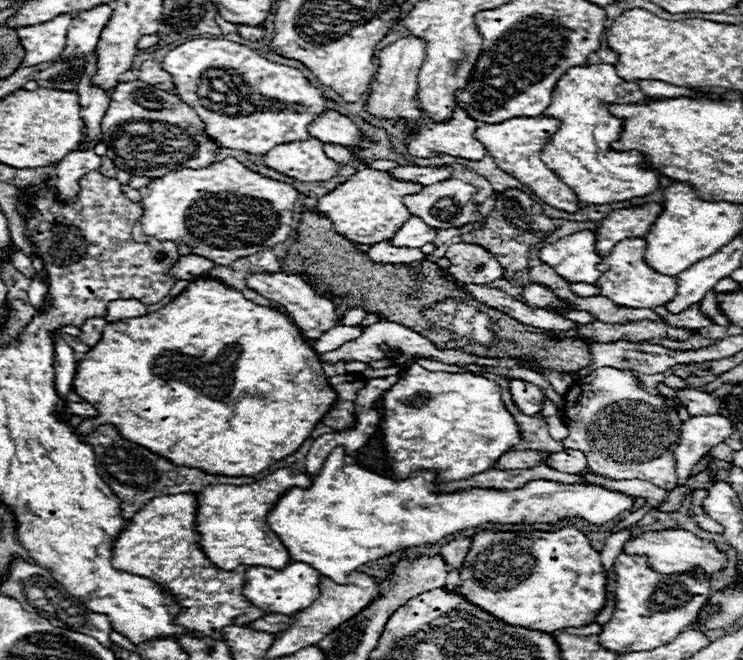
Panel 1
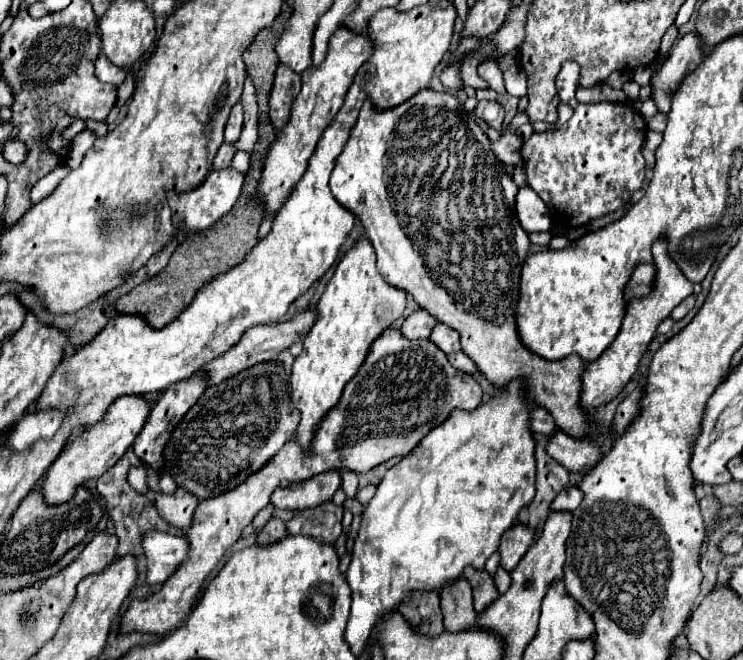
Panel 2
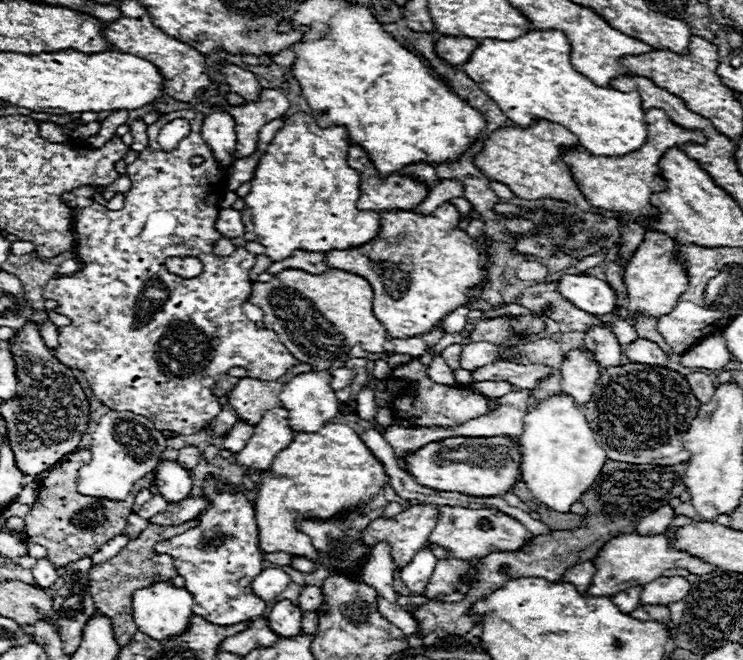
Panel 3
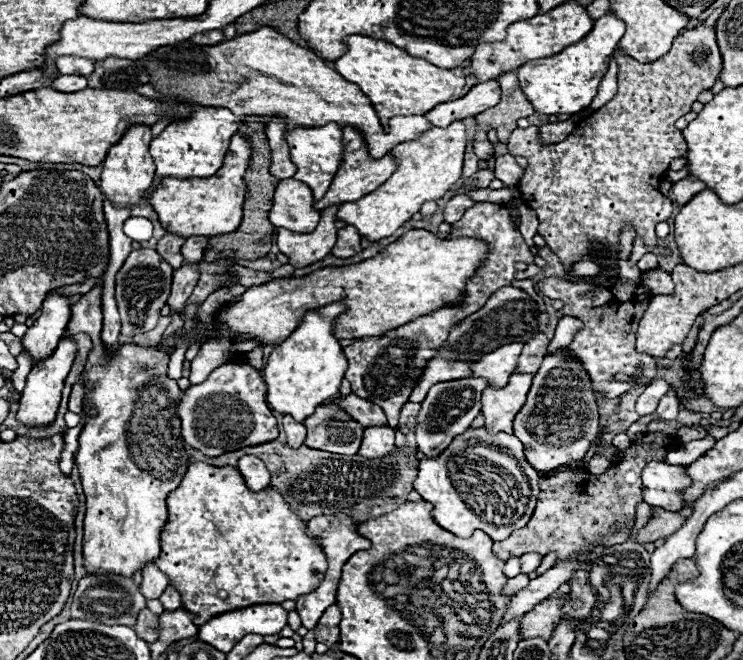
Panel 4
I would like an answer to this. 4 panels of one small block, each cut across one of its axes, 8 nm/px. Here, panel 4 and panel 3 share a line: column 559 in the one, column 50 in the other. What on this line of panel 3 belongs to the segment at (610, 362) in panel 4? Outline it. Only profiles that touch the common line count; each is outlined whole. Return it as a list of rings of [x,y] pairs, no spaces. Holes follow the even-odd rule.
[[[178,110],[160,116],[154,124],[148,124],[150,142],[146,152],[142,152],[136,162],[128,164],[126,170],[132,180],[132,188],[124,192],[122,210],[108,210],[94,204],[90,196],[96,188],[92,186],[82,186],[64,196],[64,202],[76,210],[76,254],[82,268],[61,280],[52,278],[44,286],[44,298],[56,300],[60,304],[56,312],[72,320],[70,326],[58,328],[60,346],[54,350],[54,356],[58,356],[58,360],[68,368],[82,370],[94,396],[104,406],[144,416],[154,422],[160,432],[170,430],[186,436],[200,432],[220,412],[222,406],[212,394],[212,384],[220,380],[218,376],[228,374],[230,368],[240,366],[246,368],[250,378],[272,382],[298,364],[272,330],[258,330],[242,312],[242,304],[252,294],[252,280],[248,274],[256,264],[256,256],[244,247],[240,247],[235,256],[218,258],[212,254],[212,246],[220,238],[220,234],[214,232],[214,222],[220,210],[218,202],[228,188],[226,174],[218,172],[212,152],[200,136],[202,118],[204,114],[196,110]],[[174,118],[186,118],[192,130],[172,152],[164,152],[158,144],[158,134],[162,126]],[[192,156],[202,156],[204,162],[200,166],[192,166]],[[170,256],[198,256],[204,264],[204,272],[198,278],[184,280],[168,272],[164,266],[164,260]]]

